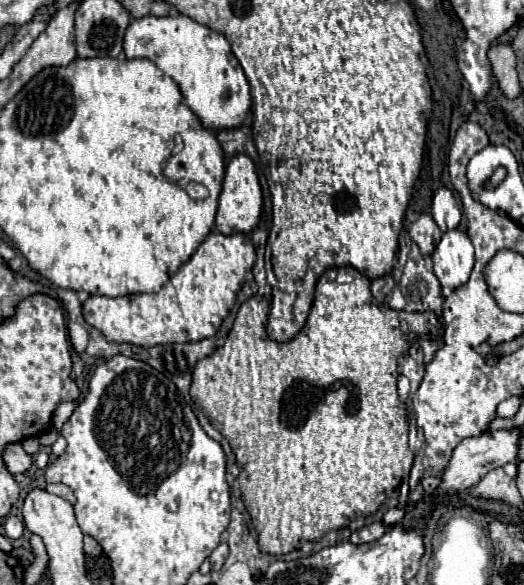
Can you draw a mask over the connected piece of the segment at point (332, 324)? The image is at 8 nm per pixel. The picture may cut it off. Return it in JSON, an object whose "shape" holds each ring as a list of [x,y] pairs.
{"shape":[[[328,268],[318,284],[316,284],[316,298],[312,304],[312,312],[308,314],[306,326],[304,330],[290,342],[286,344],[278,344],[274,340],[270,340],[266,336],[266,323],[269,314],[269,302],[262,296],[252,296],[248,298],[234,320],[234,326],[224,342],[224,346],[210,358],[200,360],[194,368],[192,374],[192,400],[212,422],[214,428],[218,428],[222,432],[222,436],[226,436],[228,444],[232,446],[234,454],[236,454],[236,464],[240,468],[238,474],[238,482],[240,482],[240,492],[242,492],[242,500],[246,510],[250,512],[252,518],[252,526],[258,532],[258,546],[262,552],[272,554],[272,556],[282,556],[288,554],[296,548],[300,548],[300,544],[310,542],[320,538],[326,530],[338,530],[344,528],[352,518],[368,517],[373,515],[382,502],[388,496],[388,490],[398,488],[400,482],[410,474],[410,466],[414,460],[414,452],[410,450],[408,444],[409,426],[402,414],[400,408],[400,398],[396,392],[396,380],[398,380],[398,362],[399,359],[407,354],[402,354],[402,332],[400,332],[400,312],[391,308],[378,308],[378,302],[374,300],[372,292],[370,292],[370,280],[366,276],[362,276],[358,270],[354,268],[346,268],[346,274],[352,276],[352,282],[348,284],[338,284],[336,276],[338,276],[338,268]]]}

